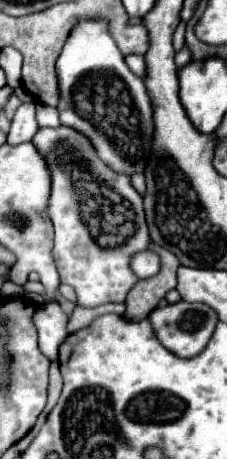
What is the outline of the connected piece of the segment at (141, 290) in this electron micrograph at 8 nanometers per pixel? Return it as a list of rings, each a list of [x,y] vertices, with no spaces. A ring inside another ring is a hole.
[[[150,243],[150,251],[160,257],[162,267],[158,275],[142,279],[134,285],[134,289],[130,289],[126,299],[126,313],[122,315],[126,321],[142,321],[144,317],[148,317],[150,311],[158,307],[158,301],[176,287],[176,269],[180,267],[180,261],[174,257],[174,253],[160,249],[154,243]]]

